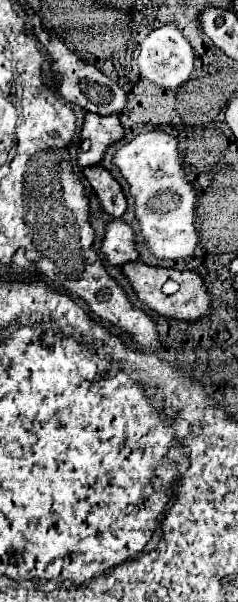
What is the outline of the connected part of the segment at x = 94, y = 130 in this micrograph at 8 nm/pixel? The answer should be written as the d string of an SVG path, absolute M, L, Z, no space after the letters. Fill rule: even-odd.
M86 112L80 136L90 140L90 148L86 152L78 152L78 164L92 166L102 160L106 148L112 142L116 142L124 136L124 130L120 126L118 116L100 116L100 114Z

